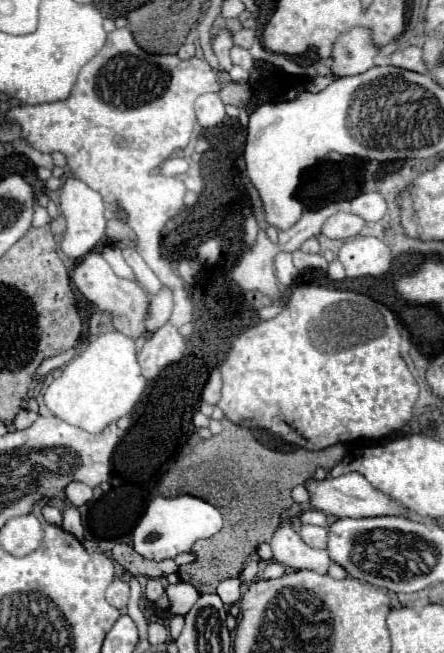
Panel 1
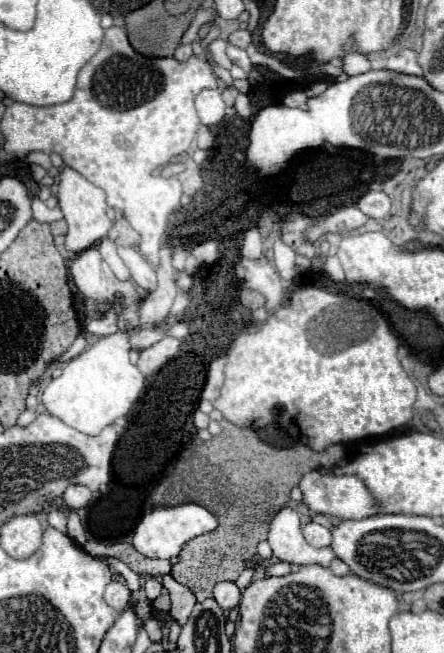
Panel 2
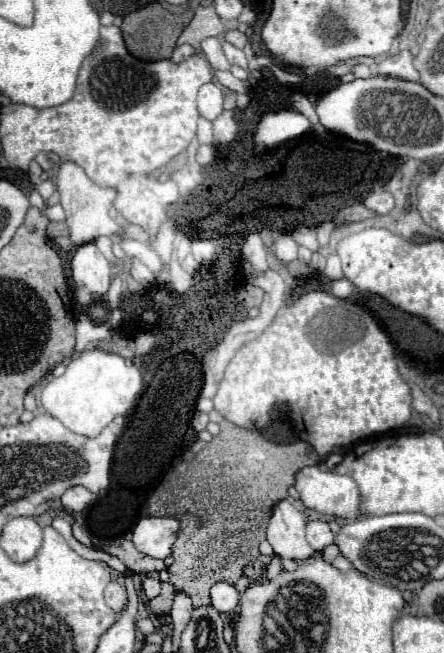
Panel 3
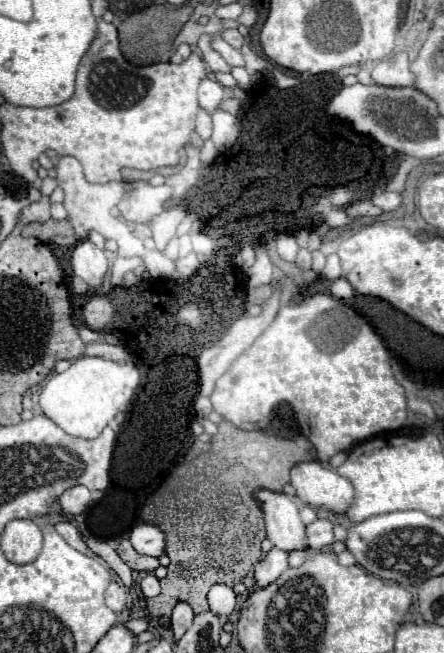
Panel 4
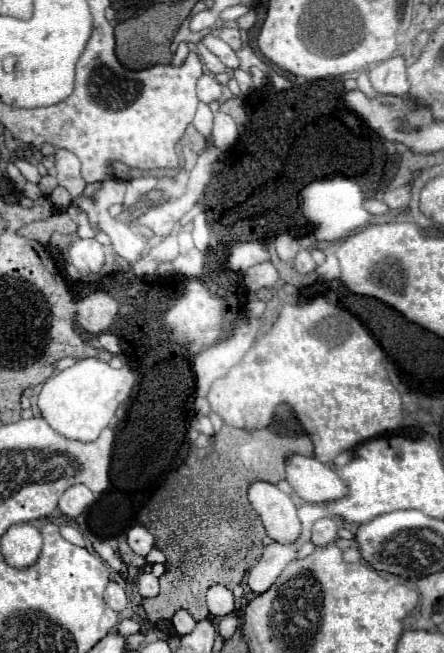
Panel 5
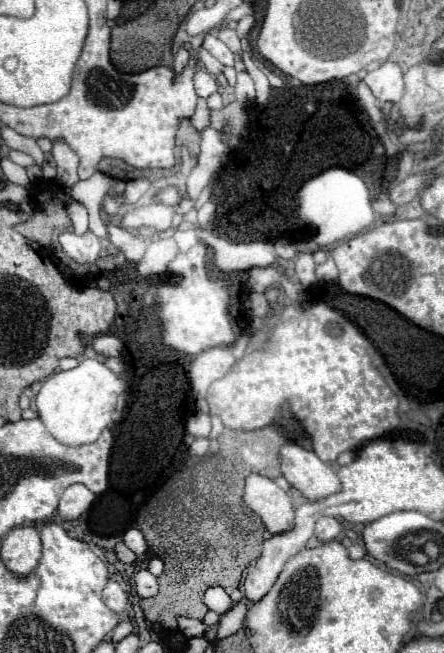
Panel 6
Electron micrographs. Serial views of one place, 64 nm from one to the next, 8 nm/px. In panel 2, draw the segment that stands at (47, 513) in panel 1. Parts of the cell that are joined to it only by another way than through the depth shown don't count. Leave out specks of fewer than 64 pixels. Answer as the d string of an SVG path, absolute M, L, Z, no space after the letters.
M50 510L48 512L48 524L60 532L66 532L66 514L60 510Z

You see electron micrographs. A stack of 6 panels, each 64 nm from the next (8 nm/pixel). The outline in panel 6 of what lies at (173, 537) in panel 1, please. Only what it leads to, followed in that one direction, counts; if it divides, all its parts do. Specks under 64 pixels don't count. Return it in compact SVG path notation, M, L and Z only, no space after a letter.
M138 528L126 530L126 534L124 534L124 544L126 544L136 556L142 556L142 554L148 552L146 538L144 538L144 534L142 534Z

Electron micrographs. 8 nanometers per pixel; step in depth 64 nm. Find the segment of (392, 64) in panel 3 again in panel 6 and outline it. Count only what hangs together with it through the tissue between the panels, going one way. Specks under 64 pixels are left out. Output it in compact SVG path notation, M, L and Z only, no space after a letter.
M384 62L380 68L368 72L364 76L364 82L370 86L374 96L380 102L394 102L398 104L404 94L404 80L402 80L402 68L396 62Z

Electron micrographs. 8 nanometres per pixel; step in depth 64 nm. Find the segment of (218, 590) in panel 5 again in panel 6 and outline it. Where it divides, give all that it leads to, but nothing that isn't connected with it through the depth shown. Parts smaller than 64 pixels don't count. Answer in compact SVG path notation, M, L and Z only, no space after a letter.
M212 586L212 588L208 588L206 590L206 594L204 594L204 604L212 610L212 612L216 612L216 614L226 614L230 608L232 608L232 600L230 600L230 596L228 596L228 592L224 590L224 588L220 588L220 586Z

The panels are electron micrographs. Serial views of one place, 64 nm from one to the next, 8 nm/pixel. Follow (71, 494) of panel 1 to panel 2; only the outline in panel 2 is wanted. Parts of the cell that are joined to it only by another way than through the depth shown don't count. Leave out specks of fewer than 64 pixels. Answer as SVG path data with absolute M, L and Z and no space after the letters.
M70 484L70 486L66 488L66 492L64 492L62 498L64 498L64 502L66 502L68 508L78 510L78 508L84 508L84 506L90 502L92 492L90 492L90 488L86 488L86 486L82 486L82 484Z

